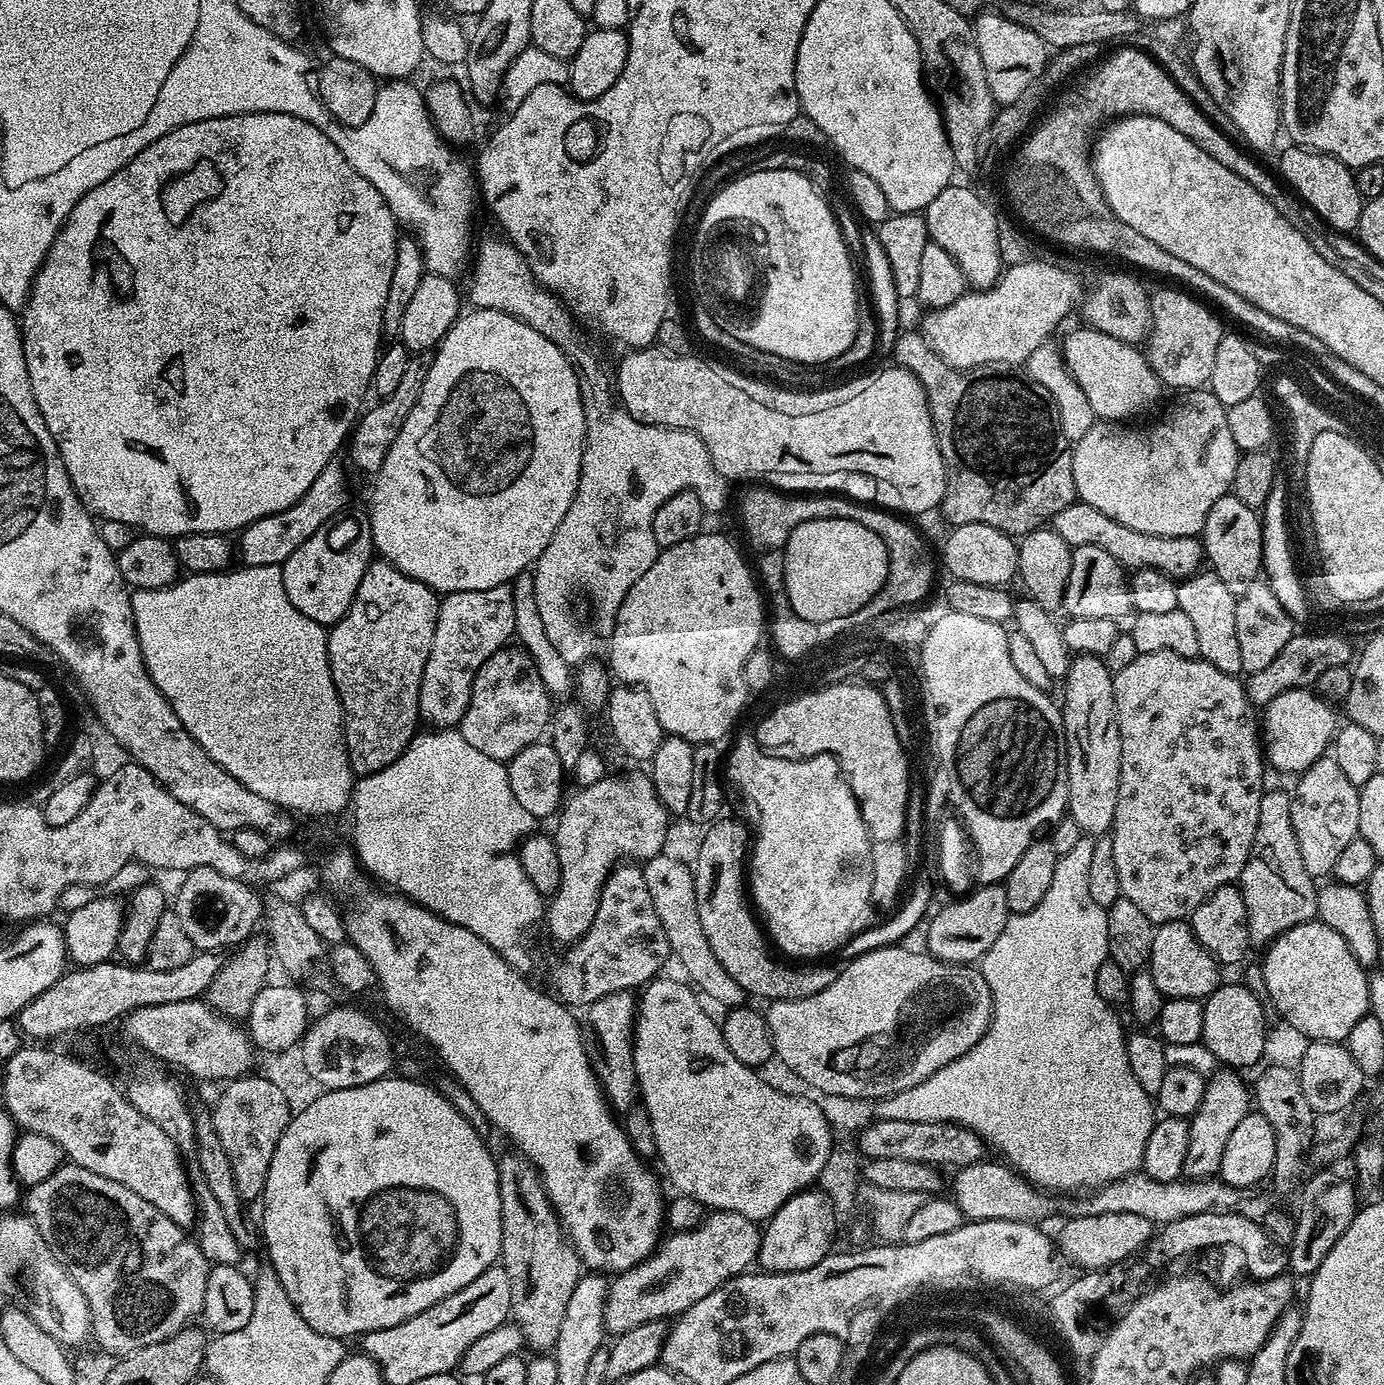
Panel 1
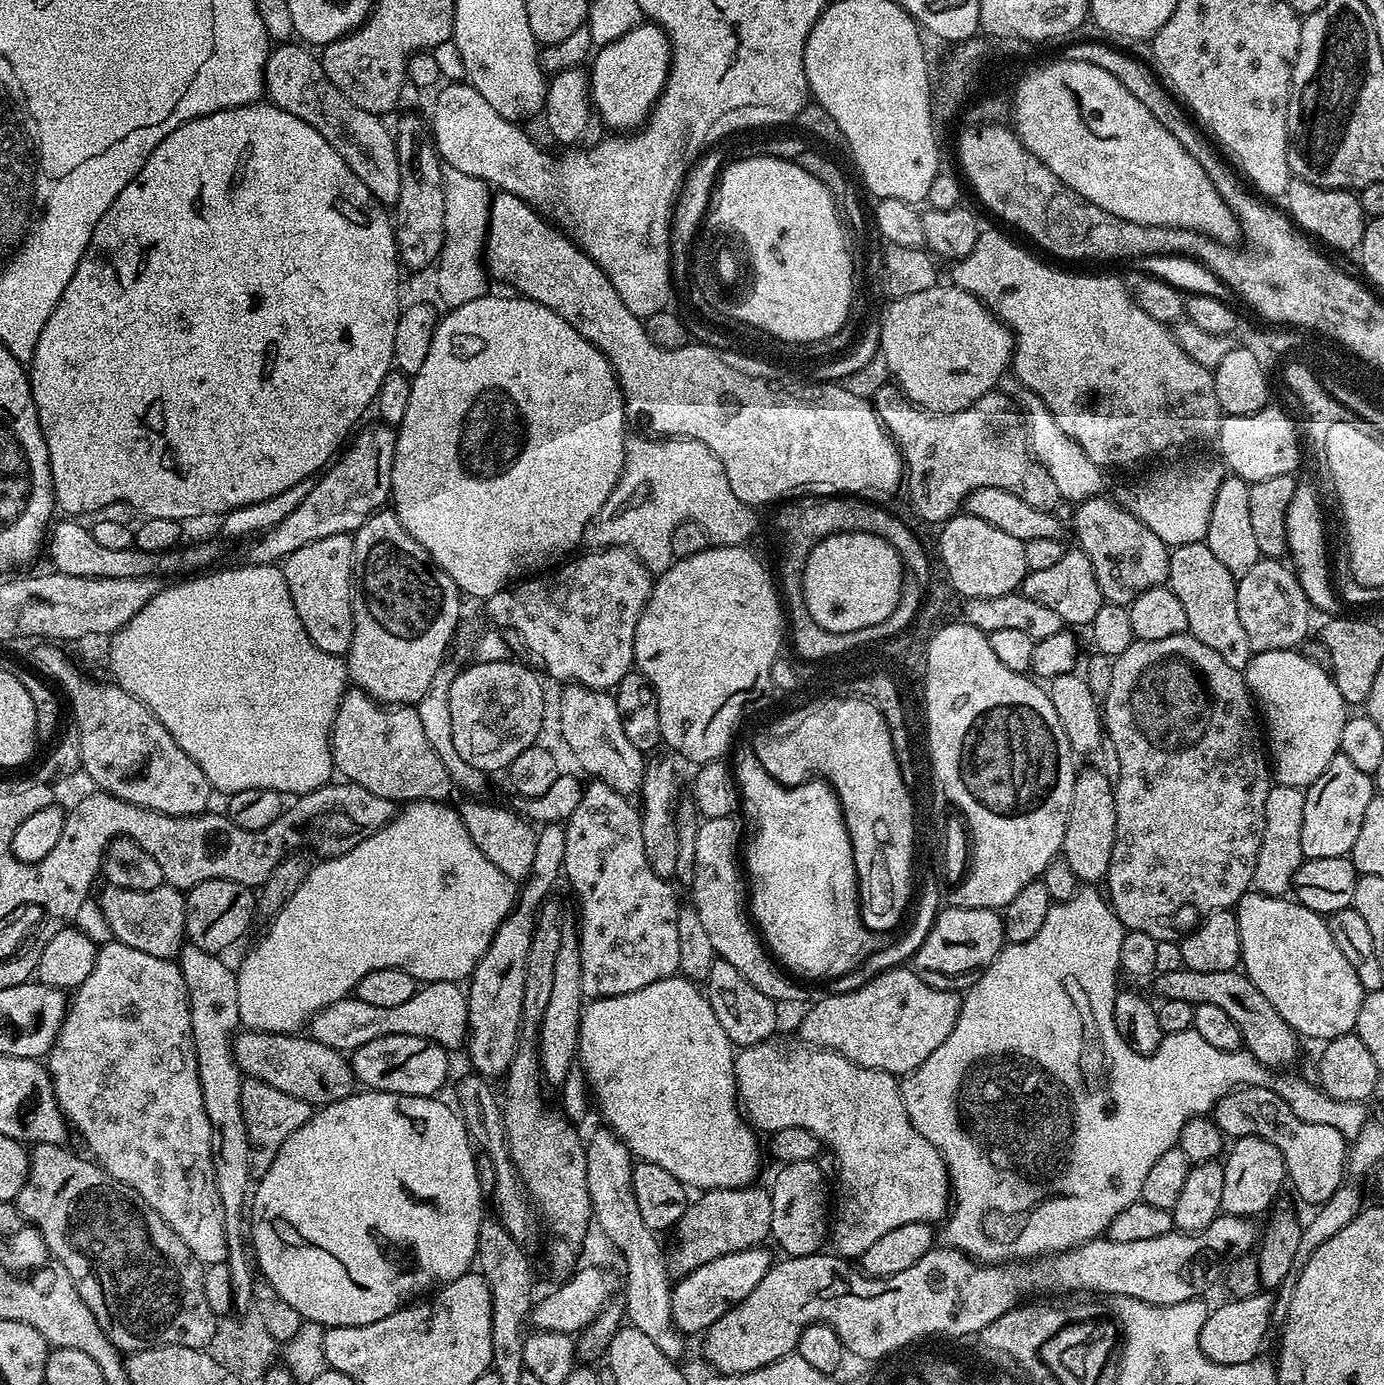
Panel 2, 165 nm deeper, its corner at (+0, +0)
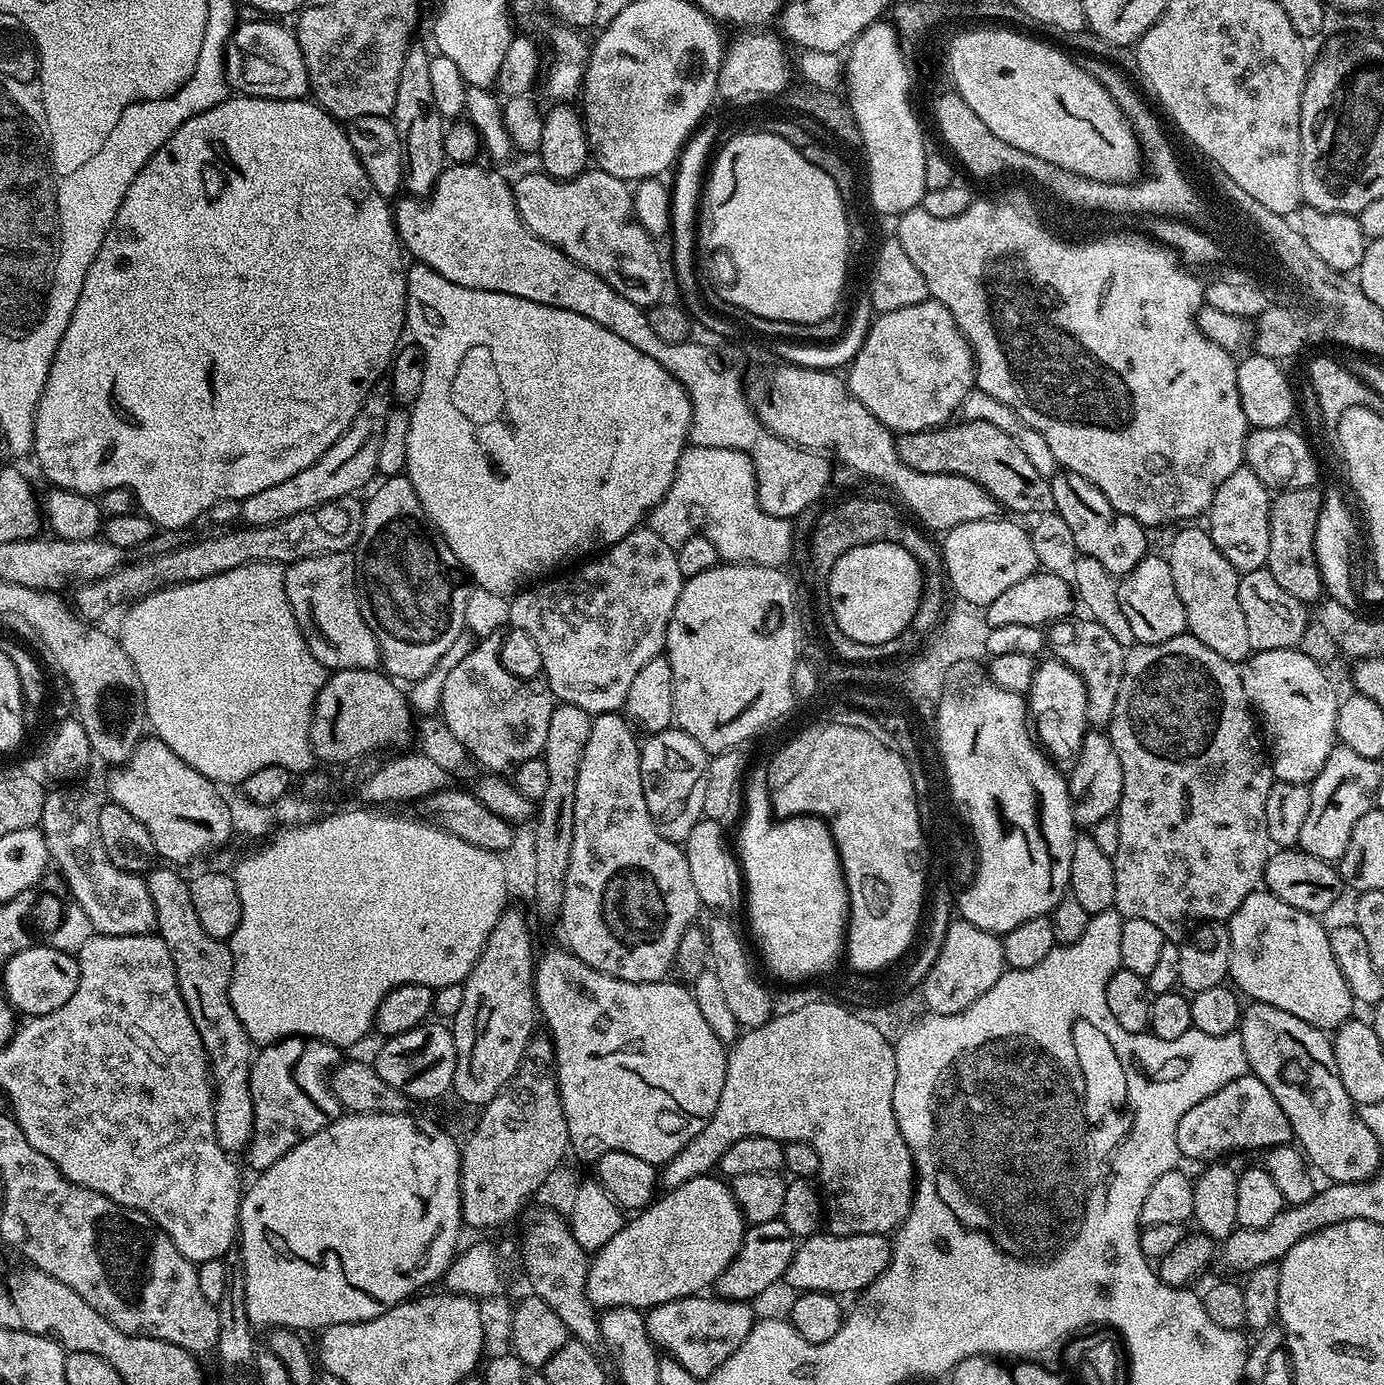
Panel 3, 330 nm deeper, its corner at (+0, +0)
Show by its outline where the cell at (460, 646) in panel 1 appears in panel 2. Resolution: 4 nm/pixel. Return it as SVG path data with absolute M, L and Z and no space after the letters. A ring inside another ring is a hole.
M628 548L585 553L539 578L525 579L488 597L486 607L501 629L513 628L524 634L529 653L548 667L554 679L612 690L627 672L633 671L634 632L652 593L654 576Z

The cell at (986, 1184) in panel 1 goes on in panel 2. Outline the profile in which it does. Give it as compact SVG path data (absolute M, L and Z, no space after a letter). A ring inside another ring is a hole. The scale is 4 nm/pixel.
M773 1035L771 1040L763 1040L749 1048L739 1049L735 1053L736 1062L736 1091L751 1123L755 1125L761 1133L771 1134L782 1130L786 1126L802 1126L802 1130L810 1130L822 1142L827 1151L836 1155L836 1161L840 1167L838 1181L840 1180L840 1189L834 1192L834 1211L830 1216L830 1244L833 1244L835 1251L845 1258L859 1258L882 1234L896 1229L897 1226L906 1226L906 1222L926 1222L932 1224L936 1220L943 1221L950 1212L950 1177L948 1167L944 1165L944 1155L935 1148L918 1130L914 1130L914 1122L906 1114L904 1099L900 1093L902 1084L899 1079L891 1072L883 1072L877 1068L863 1068L854 1062L850 1062L841 1052L834 1052L826 1048L818 1048L811 1044L804 1043L803 1040L792 1036Z

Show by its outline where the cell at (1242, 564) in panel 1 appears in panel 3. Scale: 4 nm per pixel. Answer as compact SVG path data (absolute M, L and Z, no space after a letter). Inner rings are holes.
M1242 466L1238 470L1234 470L1234 474L1230 474L1230 478L1226 478L1226 482L1222 482L1222 486L1218 486L1212 504L1206 513L1206 521L1208 520L1206 531L1208 537L1214 542L1214 546L1218 546L1222 558L1226 558L1226 562L1230 562L1230 566L1234 566L1237 573L1253 572L1267 565L1270 554L1271 505L1270 489L1259 480L1250 467Z

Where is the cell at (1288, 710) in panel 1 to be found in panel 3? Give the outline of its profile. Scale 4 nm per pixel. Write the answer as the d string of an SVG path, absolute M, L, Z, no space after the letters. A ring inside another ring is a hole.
M1298 648L1255 652L1242 666L1243 689L1246 690L1251 707L1257 712L1268 749L1272 774L1278 782L1311 783L1336 747L1338 696L1335 696L1332 684L1323 672L1325 672L1323 665L1302 654Z

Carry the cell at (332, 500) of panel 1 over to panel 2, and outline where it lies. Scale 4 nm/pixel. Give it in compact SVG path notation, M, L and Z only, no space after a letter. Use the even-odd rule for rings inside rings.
M60 519L51 525L47 533L46 556L48 552L49 558L52 559L51 567L62 574L78 578L180 578L185 574L203 573L221 563L219 546L208 540L202 541L201 544L190 544L186 548L177 546L166 552L147 552L135 546L126 550L110 550L106 546L98 546L91 527L83 528L79 519Z

